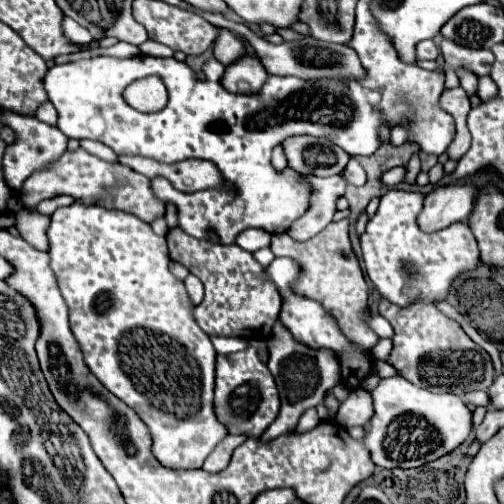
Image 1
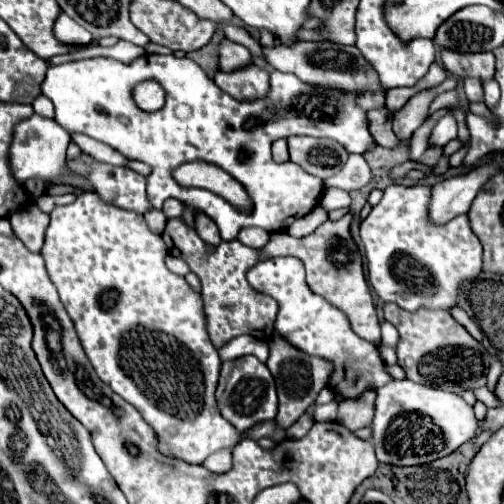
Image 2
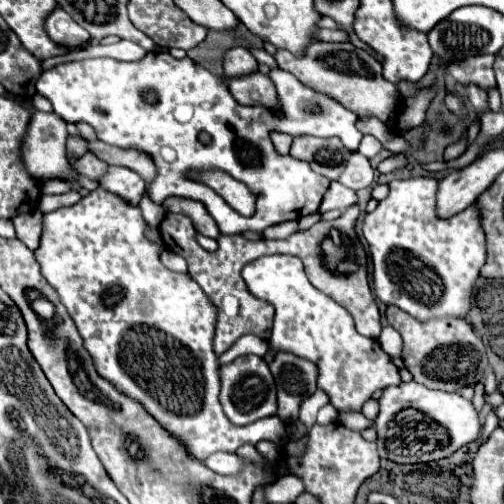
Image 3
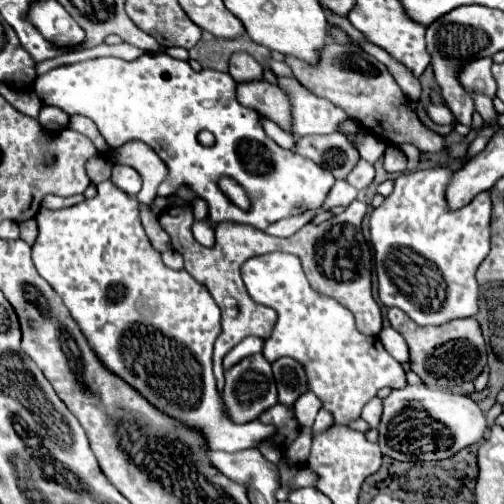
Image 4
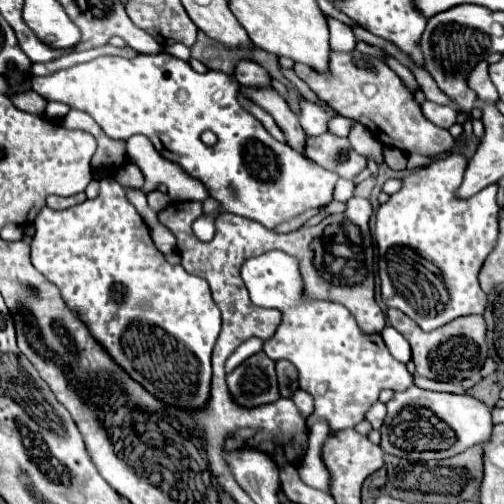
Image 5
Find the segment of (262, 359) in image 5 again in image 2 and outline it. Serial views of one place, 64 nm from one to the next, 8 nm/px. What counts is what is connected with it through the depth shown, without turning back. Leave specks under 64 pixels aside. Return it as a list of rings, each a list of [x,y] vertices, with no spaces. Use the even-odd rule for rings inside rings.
[[[242,356],[230,362],[222,362],[220,368],[220,384],[216,390],[218,408],[224,418],[236,426],[240,432],[252,428],[252,424],[262,420],[272,420],[278,412],[278,398],[274,378],[266,364],[262,364],[256,356]]]

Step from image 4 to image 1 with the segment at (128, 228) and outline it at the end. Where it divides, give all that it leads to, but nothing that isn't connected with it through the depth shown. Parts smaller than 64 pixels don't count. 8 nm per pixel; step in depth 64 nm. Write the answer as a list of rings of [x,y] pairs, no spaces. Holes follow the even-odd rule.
[[[74,202],[66,208],[58,208],[52,214],[52,222],[48,228],[48,256],[50,256],[50,268],[56,276],[58,288],[66,300],[68,306],[68,314],[70,314],[70,328],[80,344],[80,350],[84,354],[84,360],[88,364],[88,368],[94,372],[94,376],[112,392],[116,394],[122,402],[126,402],[130,408],[136,410],[136,414],[144,420],[144,424],[150,428],[154,446],[152,452],[154,456],[160,460],[162,466],[166,468],[202,468],[206,456],[216,448],[216,444],[220,444],[220,440],[224,440],[228,436],[228,428],[224,428],[224,424],[220,424],[220,420],[216,418],[214,412],[214,378],[216,378],[216,350],[212,348],[210,338],[206,336],[206,332],[198,326],[196,318],[194,318],[194,304],[188,300],[188,292],[184,288],[184,282],[178,280],[170,270],[168,270],[168,248],[166,248],[166,240],[162,236],[156,236],[150,228],[150,224],[144,224],[144,220],[126,214],[126,212],[116,212],[116,210],[108,210],[104,206],[98,204],[84,204],[84,202]]]

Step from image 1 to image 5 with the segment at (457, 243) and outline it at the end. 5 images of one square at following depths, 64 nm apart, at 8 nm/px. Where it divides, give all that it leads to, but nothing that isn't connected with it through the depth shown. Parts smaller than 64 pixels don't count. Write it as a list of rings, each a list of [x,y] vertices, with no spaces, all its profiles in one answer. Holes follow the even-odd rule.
[[[452,154],[450,158],[446,160],[438,160],[438,162],[432,162],[430,166],[426,168],[418,168],[418,170],[412,170],[408,172],[402,182],[404,186],[400,188],[400,192],[392,194],[390,200],[386,204],[382,204],[376,212],[376,228],[374,228],[374,240],[378,244],[378,274],[380,274],[380,282],[382,282],[382,300],[388,308],[398,308],[402,310],[406,316],[410,316],[422,330],[434,330],[438,326],[444,326],[448,324],[450,320],[454,318],[460,318],[460,316],[470,316],[470,314],[484,314],[484,308],[488,306],[488,296],[482,292],[480,288],[480,282],[478,282],[478,274],[480,274],[480,268],[486,260],[486,256],[492,252],[492,248],[496,246],[496,236],[498,236],[498,204],[496,204],[496,184],[490,184],[488,188],[484,188],[482,192],[474,194],[472,198],[458,198],[456,196],[456,188],[460,188],[462,184],[462,178],[464,178],[464,166],[468,164],[468,158],[464,154]]]

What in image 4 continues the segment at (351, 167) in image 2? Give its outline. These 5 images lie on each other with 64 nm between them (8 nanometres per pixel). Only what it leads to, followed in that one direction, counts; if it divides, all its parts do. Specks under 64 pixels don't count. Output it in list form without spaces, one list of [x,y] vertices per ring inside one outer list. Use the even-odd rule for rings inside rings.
[[[360,160],[358,166],[352,170],[352,174],[348,174],[346,180],[348,180],[352,186],[356,186],[358,190],[362,190],[364,186],[372,183],[374,177],[375,169],[373,165],[368,164],[366,160]]]

